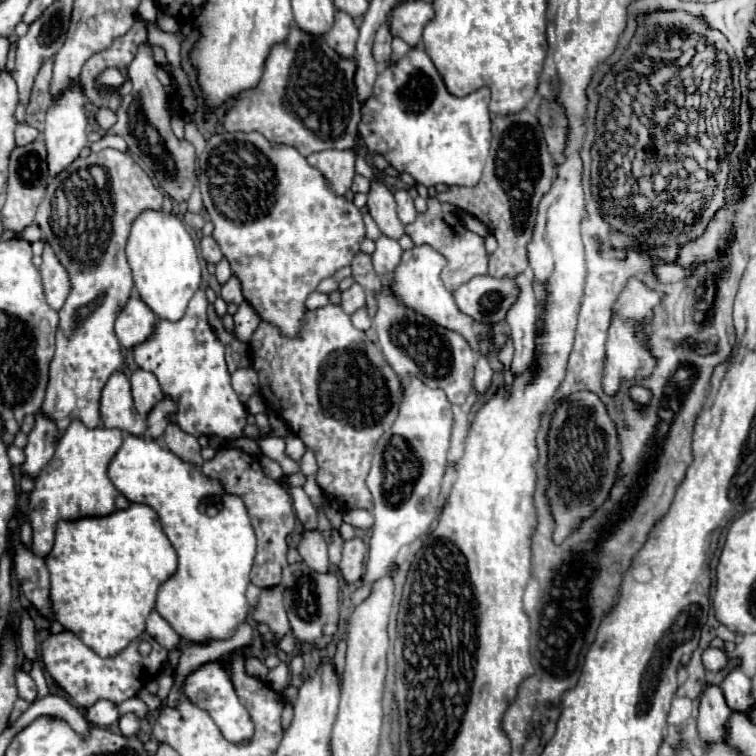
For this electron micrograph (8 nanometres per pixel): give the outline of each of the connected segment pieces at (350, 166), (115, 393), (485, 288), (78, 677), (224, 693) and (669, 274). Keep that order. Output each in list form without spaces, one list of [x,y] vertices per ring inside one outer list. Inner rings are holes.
[[[323,150],[307,156],[307,162],[325,176],[337,196],[345,196],[355,176],[355,158],[353,150]]]
[[[115,372],[101,392],[101,420],[107,428],[119,428],[133,436],[145,432],[145,420],[137,414],[131,398],[131,384],[123,372]]]
[[[475,276],[457,288],[453,298],[463,314],[473,320],[483,320],[483,324],[495,324],[495,320],[505,320],[517,294],[519,290],[513,278]]]
[[[63,630],[59,634],[51,634],[43,644],[41,644],[41,654],[43,654],[43,664],[45,670],[51,674],[51,678],[71,696],[71,700],[79,708],[91,708],[91,704],[99,700],[109,700],[113,704],[121,704],[127,698],[133,698],[139,694],[139,688],[143,688],[147,682],[157,678],[163,672],[163,664],[167,664],[169,650],[157,644],[147,632],[143,632],[137,640],[133,640],[123,652],[111,658],[101,658],[95,654],[77,634]],[[141,640],[147,640],[153,650],[147,658],[141,658],[137,652],[137,646]]]
[[[221,660],[207,662],[197,672],[187,676],[185,694],[191,698],[191,702],[195,702],[199,708],[203,708],[203,710],[207,710],[211,714],[211,718],[221,728],[221,732],[225,734],[227,740],[231,740],[231,742],[245,742],[247,738],[251,738],[253,726],[251,726],[251,720],[249,720],[249,714],[241,706],[241,702],[237,700],[235,688],[233,688],[231,678],[229,678],[229,672],[223,668]]]
[[[663,264],[657,268],[657,276],[661,282],[675,282],[685,276],[691,276],[693,272],[695,272],[695,268],[679,268],[675,264]]]

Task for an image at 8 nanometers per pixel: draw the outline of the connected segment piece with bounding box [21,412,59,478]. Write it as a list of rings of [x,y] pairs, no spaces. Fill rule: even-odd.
[[[39,412],[35,416],[35,426],[33,426],[33,430],[29,434],[29,442],[25,446],[27,458],[25,458],[25,464],[21,466],[21,470],[35,478],[41,472],[41,468],[53,458],[57,438],[59,438],[57,424],[49,416]]]

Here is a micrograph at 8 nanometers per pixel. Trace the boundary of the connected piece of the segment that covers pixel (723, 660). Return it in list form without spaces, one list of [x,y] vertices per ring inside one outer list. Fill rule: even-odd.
[[[707,648],[703,652],[703,666],[709,672],[719,672],[727,664],[727,654],[719,648]]]

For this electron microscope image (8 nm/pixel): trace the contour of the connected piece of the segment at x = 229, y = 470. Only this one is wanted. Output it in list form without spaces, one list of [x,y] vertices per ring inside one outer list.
[[[221,448],[213,460],[203,464],[201,470],[205,476],[221,480],[227,492],[237,494],[245,502],[245,508],[249,512],[257,536],[257,556],[251,570],[251,582],[257,584],[259,588],[279,586],[281,570],[287,566],[287,548],[289,548],[287,536],[295,530],[295,512],[293,512],[293,500],[289,498],[289,490],[281,482],[265,476],[257,458],[237,448],[233,450]]]

